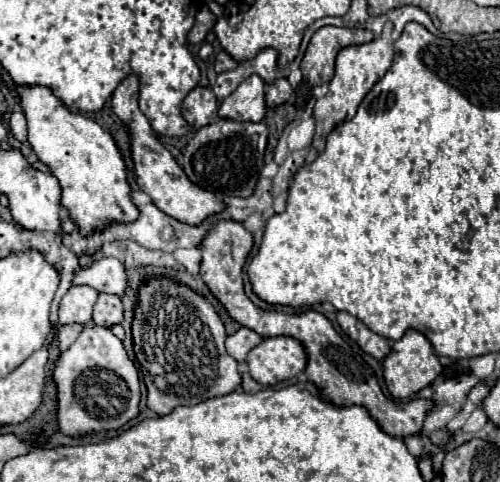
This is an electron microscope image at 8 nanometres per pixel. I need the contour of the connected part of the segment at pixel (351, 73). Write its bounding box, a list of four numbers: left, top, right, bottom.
[314,20,394,152]

